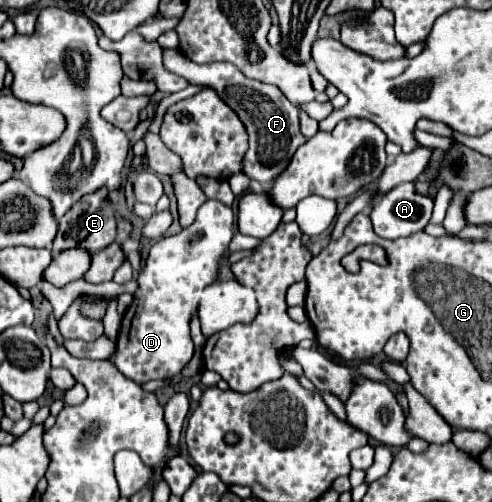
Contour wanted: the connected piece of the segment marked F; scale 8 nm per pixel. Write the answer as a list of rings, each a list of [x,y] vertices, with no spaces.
[[[163,50],[163,64],[169,72],[187,78],[189,84],[215,90],[219,98],[223,98],[223,102],[227,102],[227,106],[235,110],[235,114],[245,124],[249,134],[249,150],[243,158],[243,172],[253,182],[259,182],[255,186],[259,186],[261,190],[265,186],[271,186],[273,178],[279,172],[283,172],[283,168],[287,168],[295,150],[303,142],[307,142],[307,138],[299,130],[299,110],[285,98],[285,94],[277,86],[249,80],[233,64],[223,64],[223,62],[213,62],[203,66],[193,64],[185,60],[183,54],[179,54],[179,50]]]

